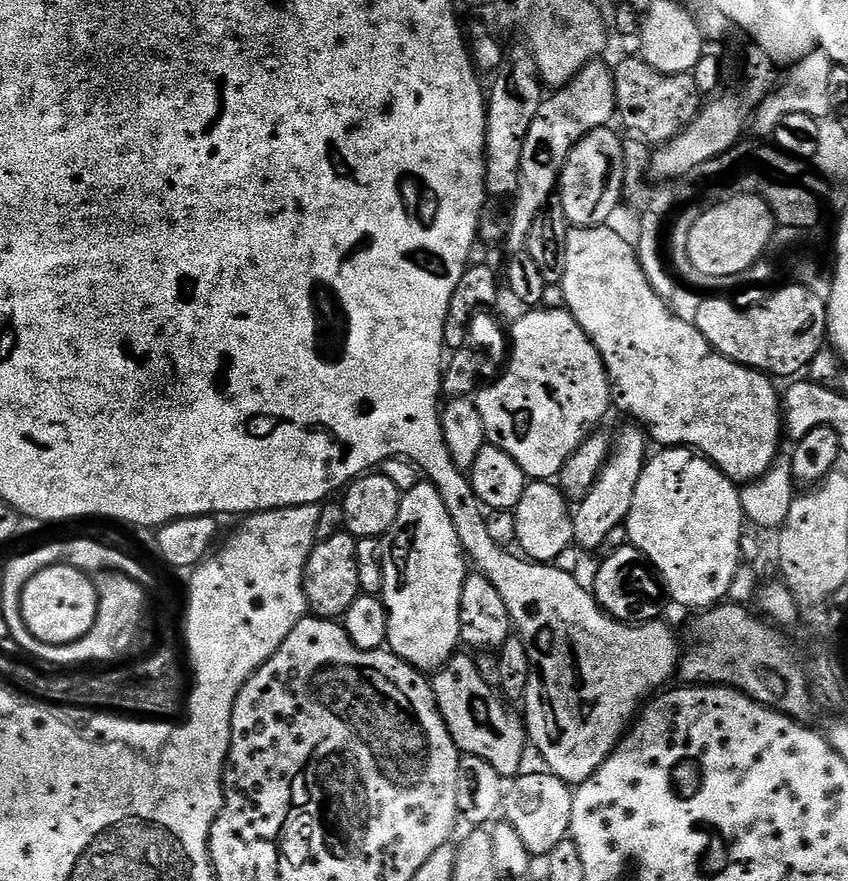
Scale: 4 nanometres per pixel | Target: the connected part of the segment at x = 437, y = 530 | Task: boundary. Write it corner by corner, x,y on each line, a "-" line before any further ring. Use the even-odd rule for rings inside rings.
416,482
410,491
401,495
398,518
383,537
382,551
379,553
382,574
379,595
383,599
388,619
387,647
392,647
393,654
398,659
405,660
410,667
421,668
422,671
428,672
427,674
432,674
443,668
458,652
458,610
466,575
466,556
458,542
452,519
444,509
439,489
430,482
423,483

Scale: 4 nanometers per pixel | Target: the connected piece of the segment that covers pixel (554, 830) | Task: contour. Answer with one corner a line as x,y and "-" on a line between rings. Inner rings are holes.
539,770
540,772
532,772
521,774
507,785
504,794
504,803
502,805
503,819
518,832
518,838
524,843
524,846
533,857
544,858
548,853
554,850
554,846
558,846
563,840
569,839
570,833
570,810
572,809
573,789
558,777
552,775
547,770

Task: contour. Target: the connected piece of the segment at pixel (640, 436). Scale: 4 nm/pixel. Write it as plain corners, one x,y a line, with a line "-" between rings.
634,426
624,428
617,434
616,440
611,441
612,453
609,462
605,465
600,477
586,494
586,498
575,505
572,516
572,539
575,547
585,548
592,552
604,548
606,538
617,531
627,521
630,506
634,502
634,490
638,486
638,478
644,472
646,455
644,456
645,435

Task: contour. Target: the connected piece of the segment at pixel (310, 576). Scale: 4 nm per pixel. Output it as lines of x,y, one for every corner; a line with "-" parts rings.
343,530
337,532
337,536
317,542
304,564
304,602
307,611
321,620
339,621
362,594
356,566
357,541

